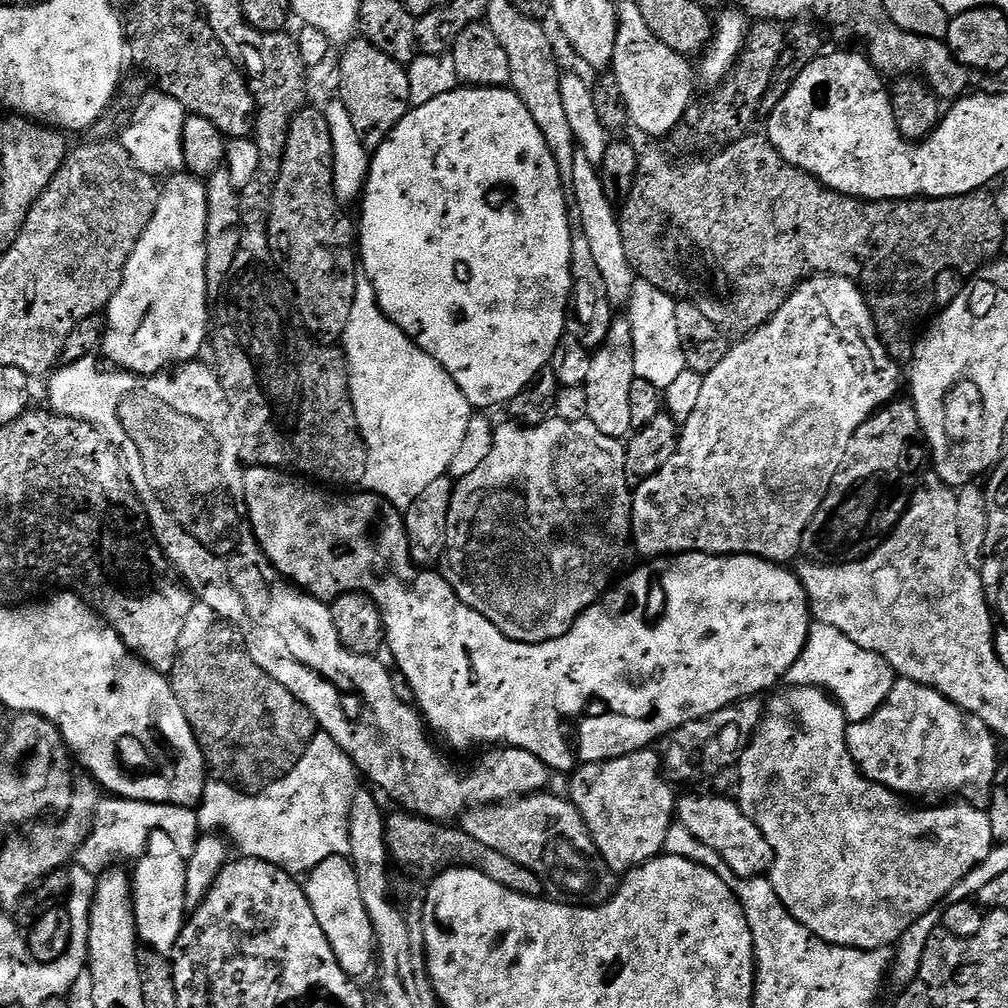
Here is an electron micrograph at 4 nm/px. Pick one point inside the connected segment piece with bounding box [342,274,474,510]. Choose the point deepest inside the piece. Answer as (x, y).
(412, 417)

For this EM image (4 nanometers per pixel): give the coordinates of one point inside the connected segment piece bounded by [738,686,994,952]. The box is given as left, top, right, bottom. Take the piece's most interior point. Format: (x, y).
(857, 864)

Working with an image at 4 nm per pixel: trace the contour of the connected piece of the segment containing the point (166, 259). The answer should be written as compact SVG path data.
M176 174L163 185L160 193L160 201L156 207L154 218L150 218L150 226L138 238L138 246L130 254L126 262L126 270L118 290L113 294L112 301L106 309L104 322L104 342L102 345L102 356L109 360L109 365L125 372L131 372L133 376L159 376L175 369L181 364L190 364L197 359L200 351L205 351L206 341L210 336L210 297L206 286L206 218L208 217L208 189L203 179L189 176L187 174Z

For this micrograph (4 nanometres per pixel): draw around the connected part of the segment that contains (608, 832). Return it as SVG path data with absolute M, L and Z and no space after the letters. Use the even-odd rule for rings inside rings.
M656 750L626 754L601 764L586 764L571 773L572 804L586 822L598 855L617 874L627 874L664 852L678 796L672 793L663 775L662 756Z

